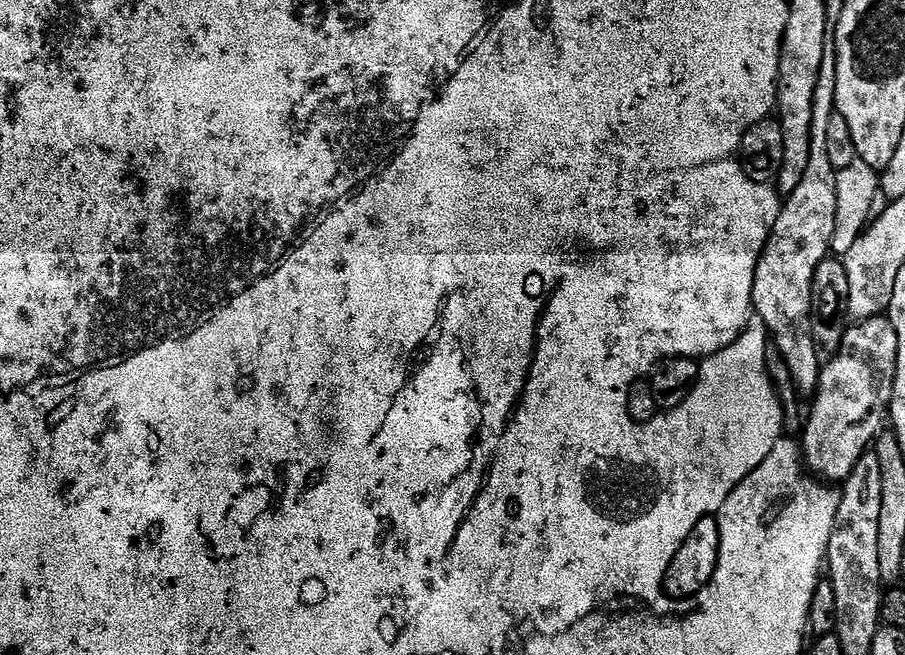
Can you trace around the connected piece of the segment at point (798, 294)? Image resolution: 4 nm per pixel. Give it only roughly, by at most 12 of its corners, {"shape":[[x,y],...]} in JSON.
{"shape":[[836,57],[814,90],[810,162],[756,264],[752,306],[807,394],[812,279],[829,259],[837,170],[826,154]]}

